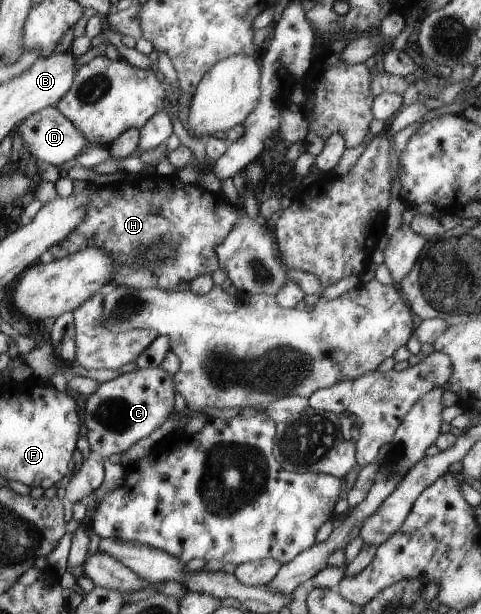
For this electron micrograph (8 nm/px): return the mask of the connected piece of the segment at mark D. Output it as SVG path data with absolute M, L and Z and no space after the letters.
M51 106L27 116L16 129L20 131L19 134L21 134L21 140L27 154L35 156L38 161L56 167L67 162L67 160L74 159L83 148L101 147L101 142L85 140L85 136L63 114Z

